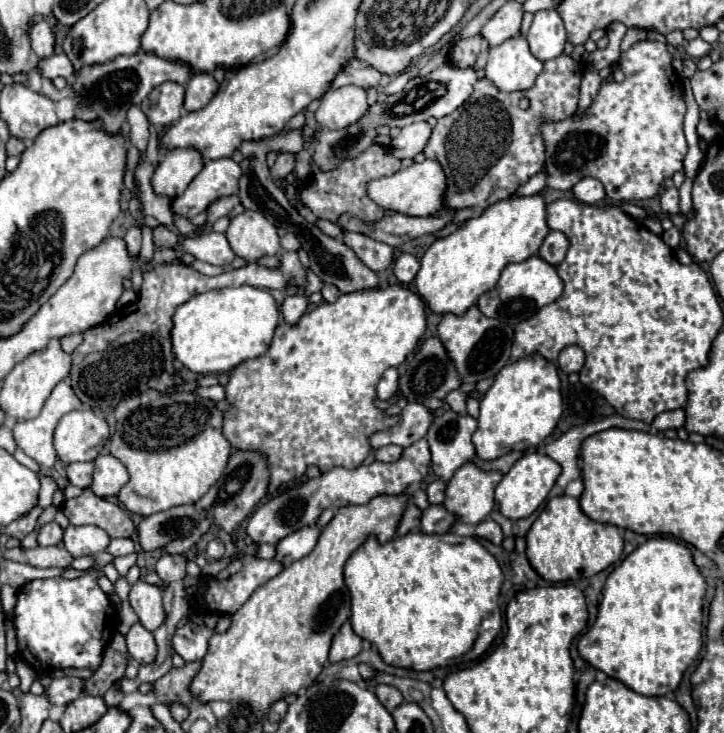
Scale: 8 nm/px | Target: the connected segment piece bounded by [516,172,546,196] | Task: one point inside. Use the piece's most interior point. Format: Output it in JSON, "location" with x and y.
{"location":[536,184]}

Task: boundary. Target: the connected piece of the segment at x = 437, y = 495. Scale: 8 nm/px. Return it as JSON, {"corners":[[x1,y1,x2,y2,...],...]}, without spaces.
{"corners":[[436,480,428,486,426,494,428,494,428,500,430,504,442,504,444,502,444,492,446,492,446,484,442,480]]}

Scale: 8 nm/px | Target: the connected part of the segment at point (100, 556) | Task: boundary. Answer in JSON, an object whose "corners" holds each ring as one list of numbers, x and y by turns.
{"corners":[[68,526,64,532,64,546,74,557,96,556,96,566,113,562,114,557,106,552,110,536,98,526]]}

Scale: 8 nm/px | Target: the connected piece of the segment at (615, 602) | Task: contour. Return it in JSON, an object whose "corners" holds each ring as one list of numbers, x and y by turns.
{"corners":[[650,538,638,546,618,568,608,576,598,618,588,634,578,642,580,656,612,678,620,678,628,688,644,696,666,696,676,690,684,670,696,660,702,648,702,600,706,582,692,562,690,550,672,538]]}

